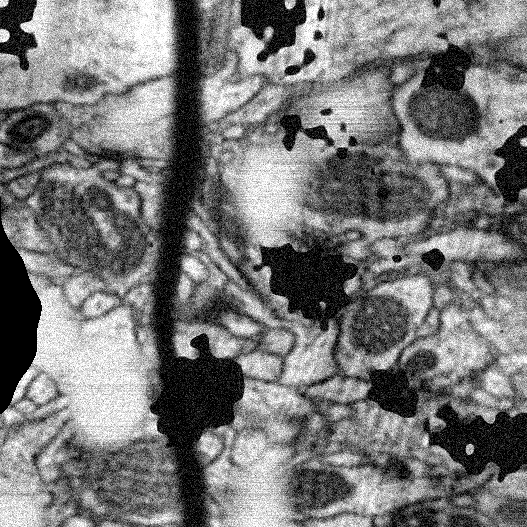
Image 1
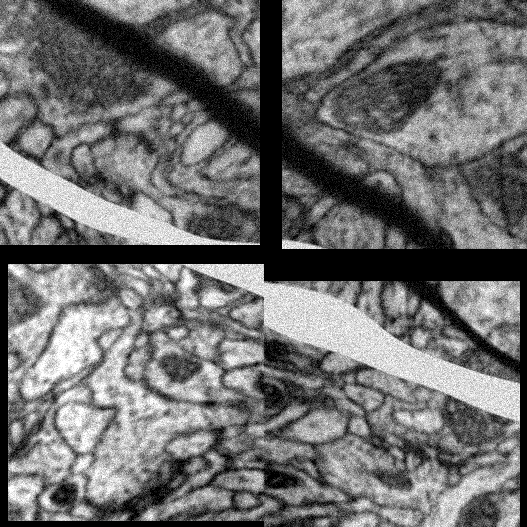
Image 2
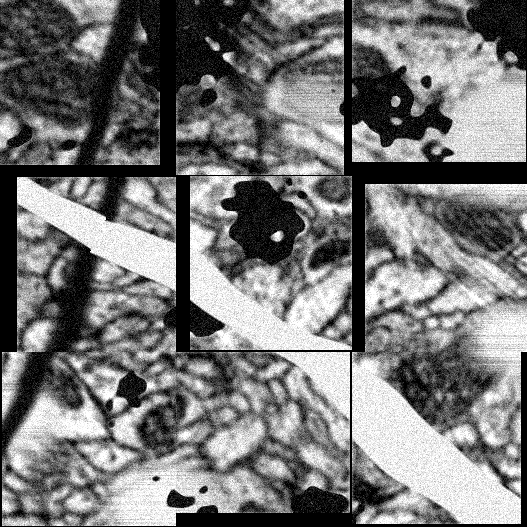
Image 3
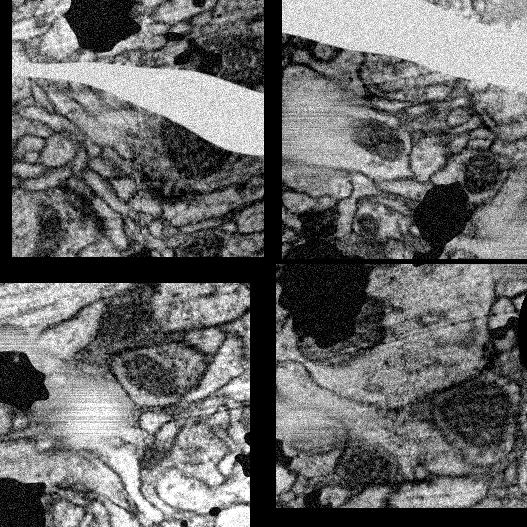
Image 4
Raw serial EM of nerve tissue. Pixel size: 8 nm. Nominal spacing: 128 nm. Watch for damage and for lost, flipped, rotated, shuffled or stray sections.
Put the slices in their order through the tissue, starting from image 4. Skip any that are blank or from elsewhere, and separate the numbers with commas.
4, 3, 2, 1

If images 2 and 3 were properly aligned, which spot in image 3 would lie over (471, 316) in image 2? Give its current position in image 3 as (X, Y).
(468, 298)

